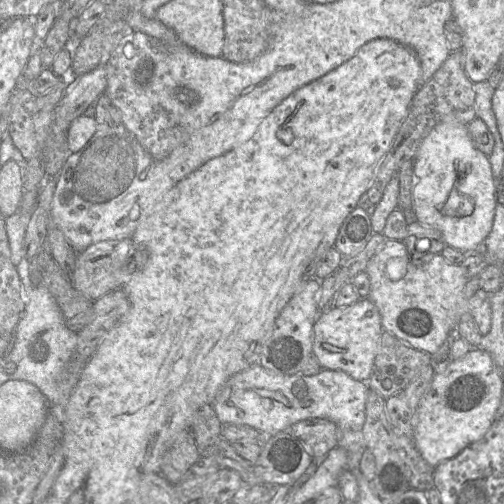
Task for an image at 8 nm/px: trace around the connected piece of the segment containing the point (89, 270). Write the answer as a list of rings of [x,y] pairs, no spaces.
[[[131,237],[104,240],[90,245],[76,255],[75,268],[71,277],[72,285],[92,301],[113,289],[122,287],[133,272],[139,269],[133,260],[136,251],[136,245]]]

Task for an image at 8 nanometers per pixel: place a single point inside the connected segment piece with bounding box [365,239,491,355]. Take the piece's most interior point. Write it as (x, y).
(421, 301)

